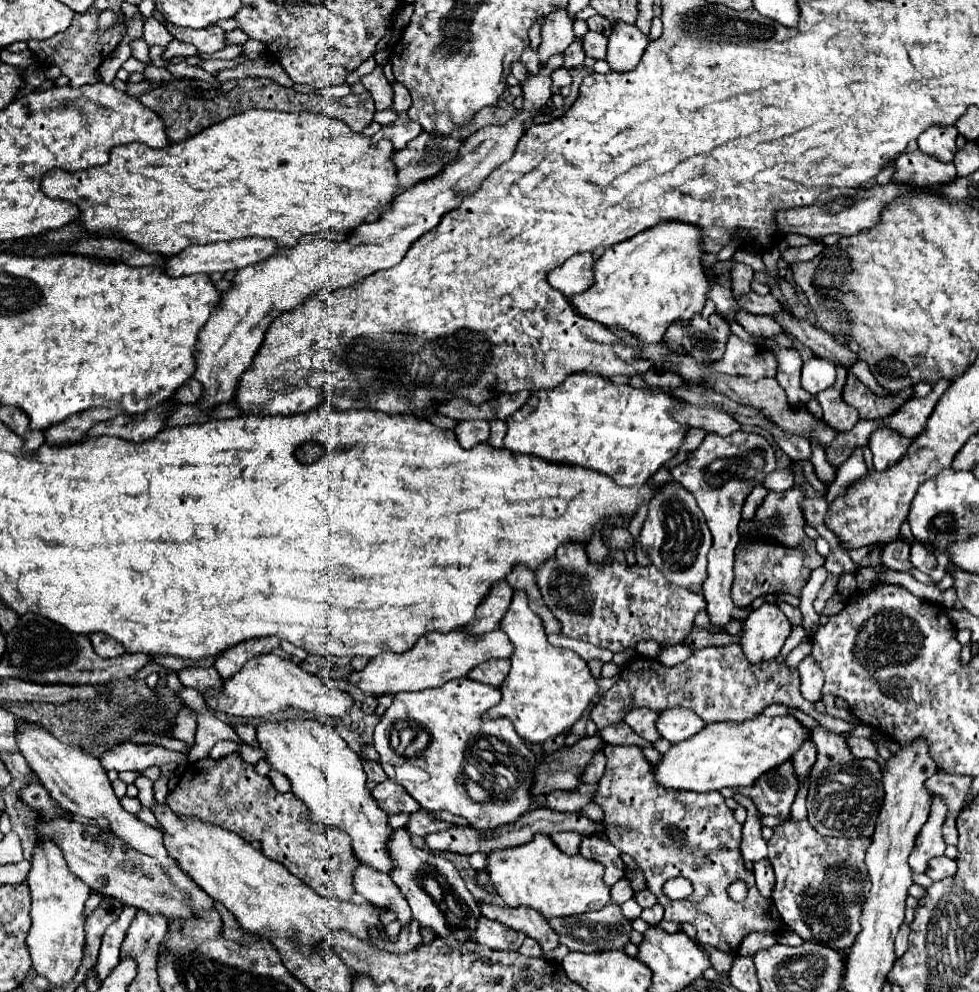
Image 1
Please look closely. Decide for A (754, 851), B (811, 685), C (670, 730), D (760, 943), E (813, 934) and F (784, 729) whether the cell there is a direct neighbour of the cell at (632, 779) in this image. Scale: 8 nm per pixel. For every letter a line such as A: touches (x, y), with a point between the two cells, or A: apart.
A: touches (739, 844)
B: apart
C: apart
D: touches (753, 932)
E: touches (778, 912)
F: touches (676, 789)

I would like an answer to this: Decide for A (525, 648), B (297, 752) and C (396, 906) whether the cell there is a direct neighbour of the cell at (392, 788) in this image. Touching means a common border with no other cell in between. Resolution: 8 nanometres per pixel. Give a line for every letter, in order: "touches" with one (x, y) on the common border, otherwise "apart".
A: apart
B: touches (378, 804)
C: apart

